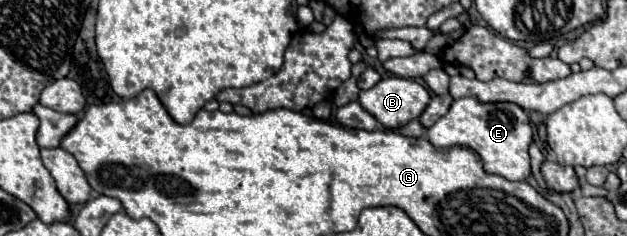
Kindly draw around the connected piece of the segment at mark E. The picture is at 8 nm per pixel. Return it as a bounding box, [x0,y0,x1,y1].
[426,97,532,181]

